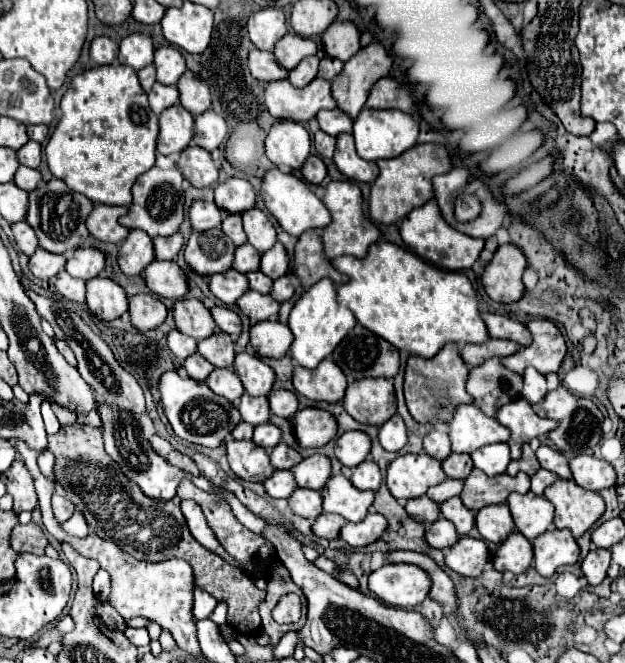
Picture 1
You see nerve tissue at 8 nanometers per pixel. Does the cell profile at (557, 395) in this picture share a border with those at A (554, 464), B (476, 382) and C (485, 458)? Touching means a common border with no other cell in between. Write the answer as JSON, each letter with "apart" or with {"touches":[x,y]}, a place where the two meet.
{"A":{"touches":[555,447]},"B":"apart","C":"apart"}

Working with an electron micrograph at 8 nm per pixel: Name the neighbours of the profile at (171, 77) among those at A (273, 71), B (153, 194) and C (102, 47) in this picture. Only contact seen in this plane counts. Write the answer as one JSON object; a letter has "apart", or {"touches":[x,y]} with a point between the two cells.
{"A":"apart","B":"apart","C":"apart"}

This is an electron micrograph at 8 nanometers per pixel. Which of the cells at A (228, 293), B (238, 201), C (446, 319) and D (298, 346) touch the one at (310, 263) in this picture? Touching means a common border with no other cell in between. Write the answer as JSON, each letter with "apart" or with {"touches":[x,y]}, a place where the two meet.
{"A":"apart","B":"apart","C":{"touches":[339,272]},"D":{"touches":[320,280]}}

